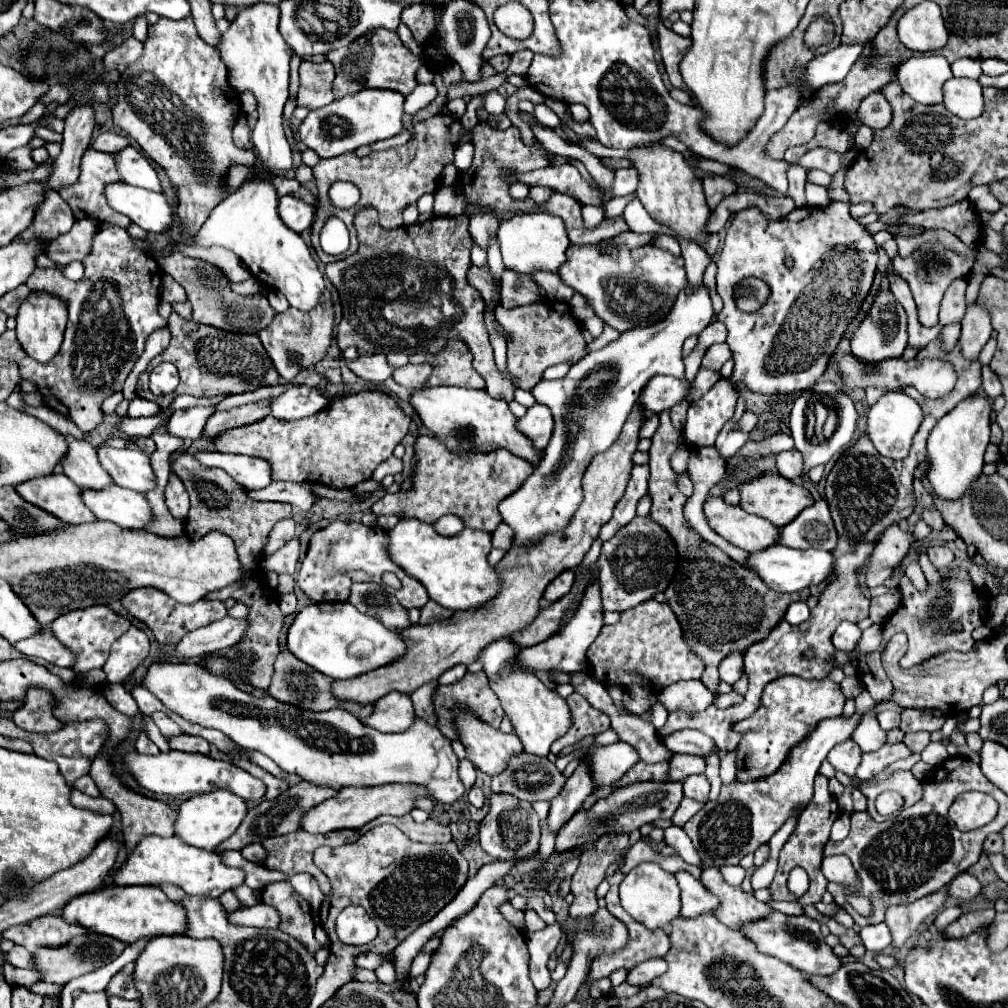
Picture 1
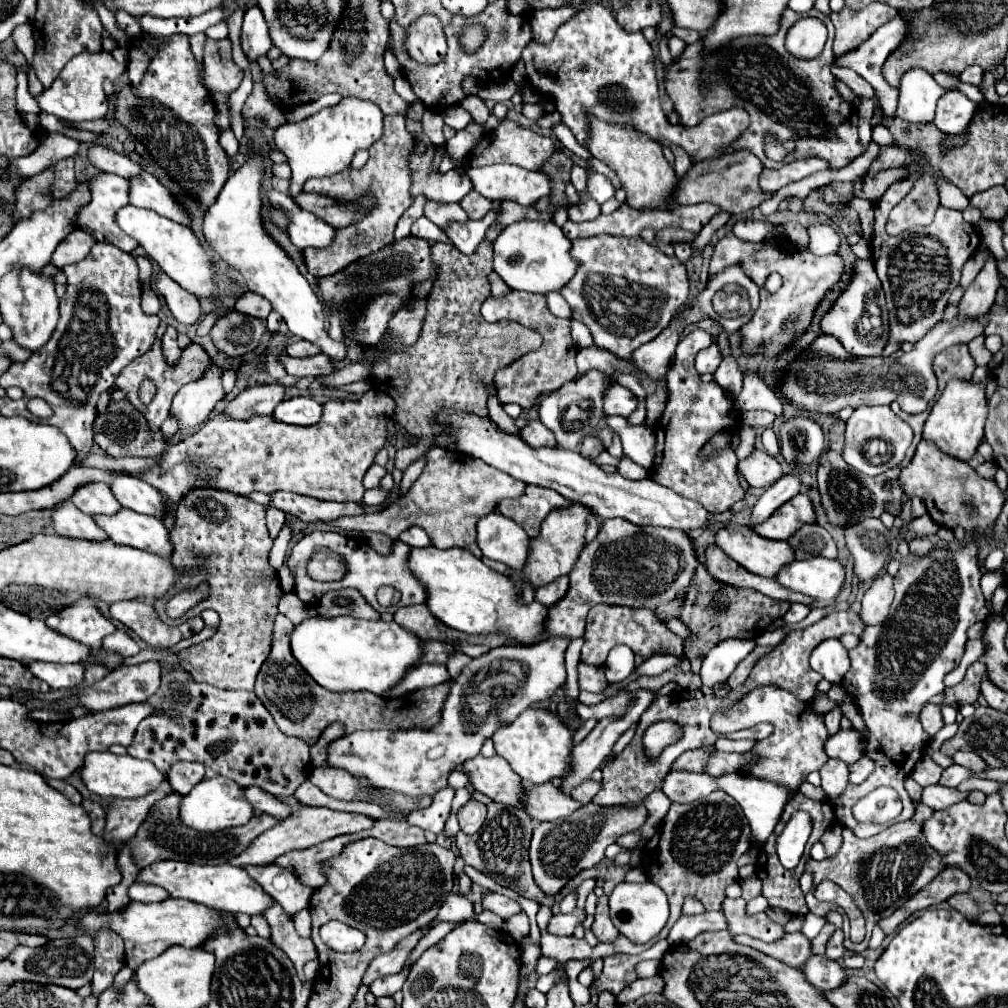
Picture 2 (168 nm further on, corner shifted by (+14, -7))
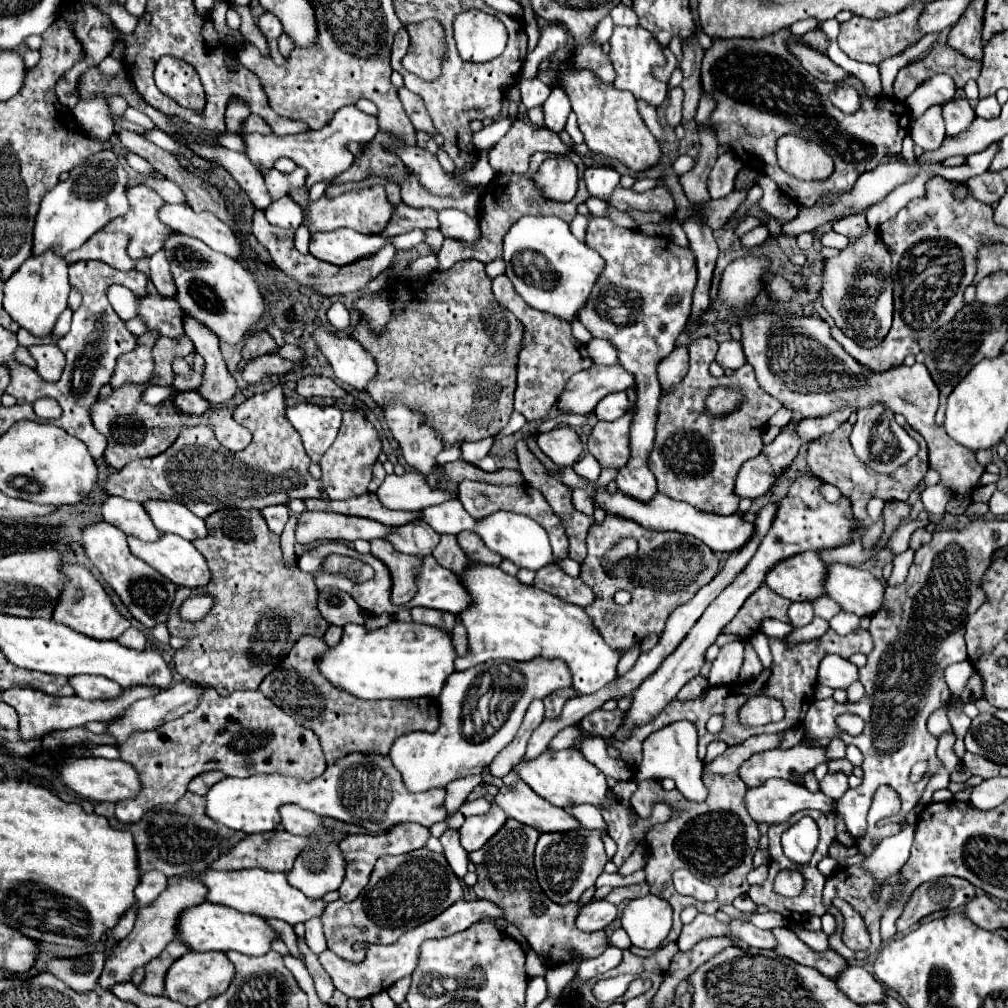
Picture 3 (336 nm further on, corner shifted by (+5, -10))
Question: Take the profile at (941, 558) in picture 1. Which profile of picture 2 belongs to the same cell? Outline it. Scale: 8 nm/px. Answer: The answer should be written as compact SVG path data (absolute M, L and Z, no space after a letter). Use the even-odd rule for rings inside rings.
M926 537L912 539L912 541L910 541L910 553L912 553L914 557L924 557L924 555L930 553L930 549L932 549L932 543L930 543Z

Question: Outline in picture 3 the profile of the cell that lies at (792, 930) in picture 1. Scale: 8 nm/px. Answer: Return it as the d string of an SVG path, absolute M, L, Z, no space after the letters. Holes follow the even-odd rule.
M849 966L837 978L837 986L857 1004L879 1004L887 998L885 988L861 966Z

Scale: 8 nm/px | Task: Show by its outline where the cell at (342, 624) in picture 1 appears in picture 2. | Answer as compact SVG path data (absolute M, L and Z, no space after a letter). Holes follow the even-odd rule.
M350 615L344 617L308 617L300 625L294 627L290 633L290 651L294 659L304 667L304 671L322 687L328 691L372 691L376 695L386 693L388 689L396 687L404 675L414 667L414 663L420 659L420 639L400 627L398 623L384 623L384 621L366 621L356 619Z

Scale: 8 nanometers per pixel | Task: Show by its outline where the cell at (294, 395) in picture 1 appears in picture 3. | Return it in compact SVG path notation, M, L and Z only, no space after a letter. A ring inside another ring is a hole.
M307 402L287 406L285 418L301 434L303 446L312 460L310 474L317 480L322 476L319 461L323 452L335 442L341 414L343 412L337 406L315 406Z

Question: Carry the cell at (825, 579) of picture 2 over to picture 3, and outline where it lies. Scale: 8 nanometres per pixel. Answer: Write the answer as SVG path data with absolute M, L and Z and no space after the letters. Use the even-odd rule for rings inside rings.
M833 564L827 572L827 594L851 614L859 618L875 616L879 612L891 612L885 608L885 586L867 570Z

